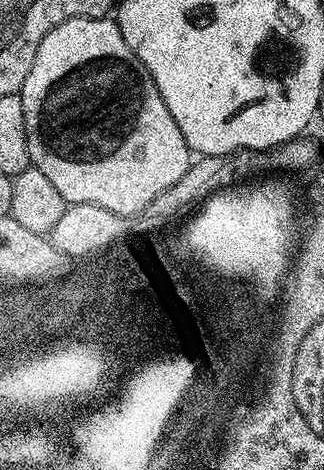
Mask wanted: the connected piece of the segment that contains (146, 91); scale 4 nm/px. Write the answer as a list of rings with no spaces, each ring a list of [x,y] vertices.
[[[111,17],[71,18],[55,26],[42,40],[42,44],[38,48],[38,56],[34,56],[30,76],[26,76],[26,84],[22,84],[19,96],[22,100],[22,112],[26,116],[29,163],[38,172],[42,172],[42,176],[47,176],[50,184],[54,184],[54,188],[58,188],[58,192],[62,192],[65,203],[98,204],[115,214],[136,216],[141,210],[145,210],[158,195],[166,192],[166,188],[170,188],[170,184],[178,184],[178,180],[182,180],[182,176],[190,173],[194,155],[182,136],[182,128],[178,128],[178,124],[174,124],[174,116],[170,116],[170,108],[166,108],[166,100],[162,100],[162,92],[158,92],[150,72],[146,72],[146,68],[138,60],[138,56],[134,56],[134,52],[130,52],[130,44],[126,44],[118,24]]]

